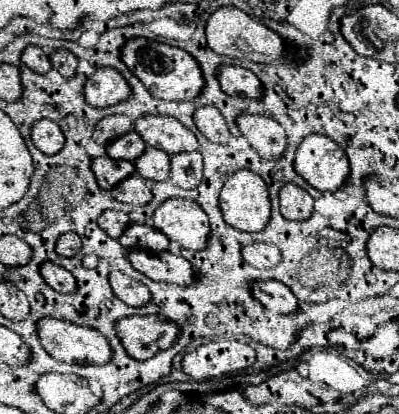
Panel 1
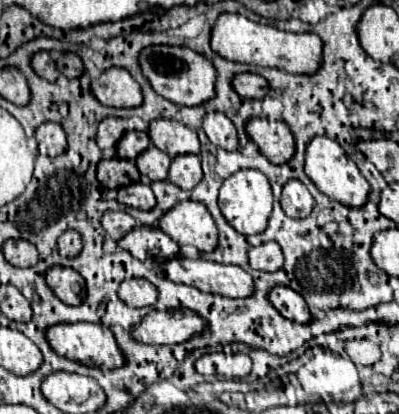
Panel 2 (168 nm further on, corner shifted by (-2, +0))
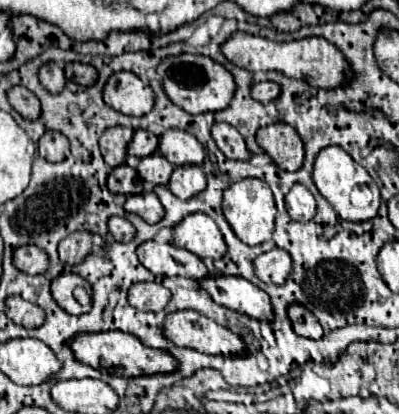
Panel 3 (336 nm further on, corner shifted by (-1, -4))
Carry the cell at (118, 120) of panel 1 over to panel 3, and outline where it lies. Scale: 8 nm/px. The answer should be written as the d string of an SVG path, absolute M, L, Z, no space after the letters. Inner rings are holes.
M123 127L107 129L101 135L99 145L101 145L103 159L109 167L117 167L117 165L125 163L125 159L127 159L127 141L125 141L125 135L123 135Z

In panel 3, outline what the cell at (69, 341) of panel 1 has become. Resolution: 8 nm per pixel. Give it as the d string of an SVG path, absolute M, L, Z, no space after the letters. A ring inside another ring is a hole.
M105 331L105 333L85 333L85 335L77 335L71 343L69 343L71 351L75 353L75 357L101 371L101 373L111 373L111 375L119 375L119 377L139 377L139 375L155 375L155 373L173 373L179 367L179 361L163 349L153 349L147 347L145 343L141 343L141 339L137 339L131 333L123 333L123 331Z

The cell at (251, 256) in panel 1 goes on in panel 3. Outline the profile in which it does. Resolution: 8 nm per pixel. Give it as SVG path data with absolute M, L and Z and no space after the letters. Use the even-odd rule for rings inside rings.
M271 249L269 253L261 253L255 259L255 275L265 283L283 285L293 269L291 255L285 249Z

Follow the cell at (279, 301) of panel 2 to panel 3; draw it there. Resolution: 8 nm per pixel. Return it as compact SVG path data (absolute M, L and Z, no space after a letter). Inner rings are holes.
M291 305L289 307L289 319L291 319L297 335L307 337L307 339L321 339L323 337L323 329L321 329L319 321L303 305Z

